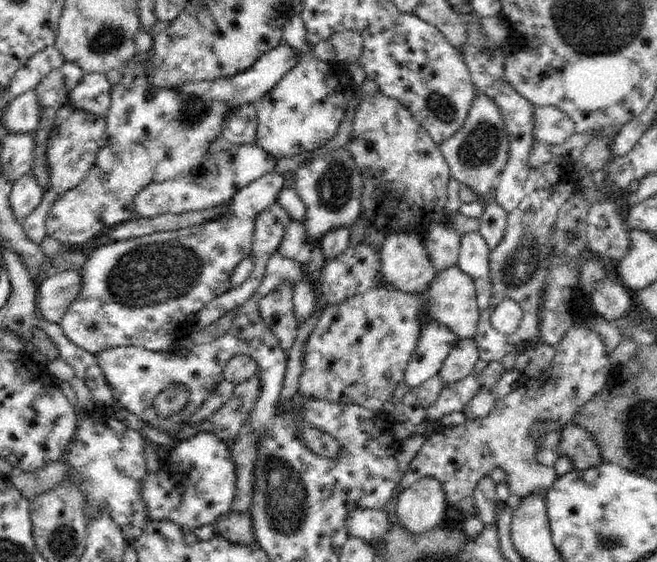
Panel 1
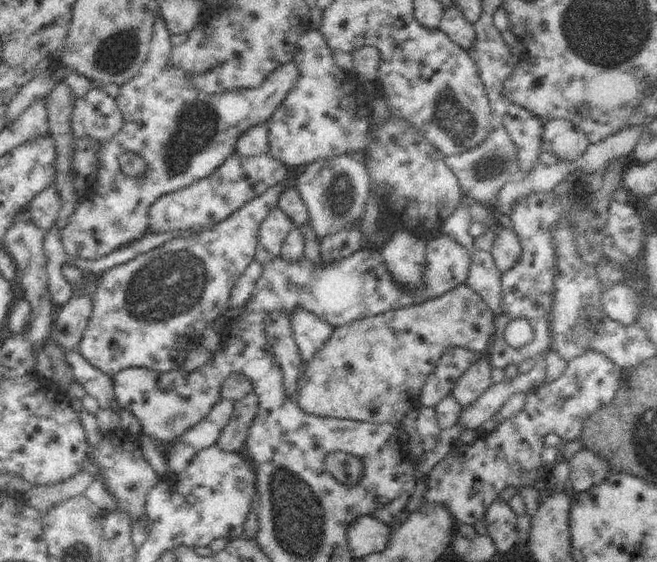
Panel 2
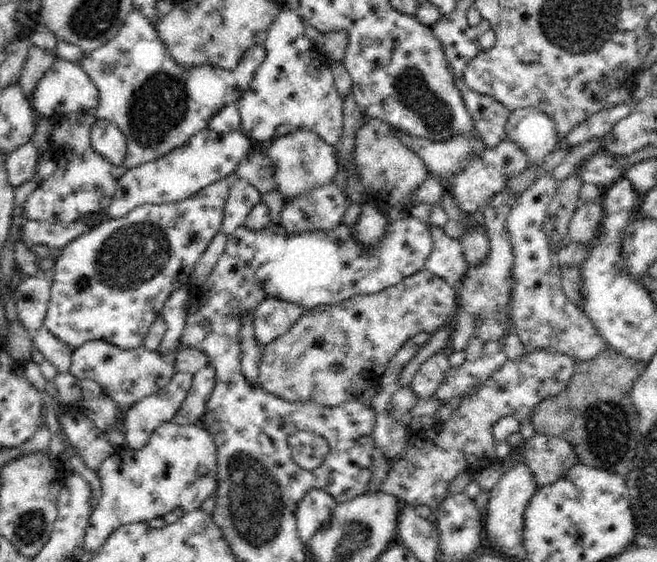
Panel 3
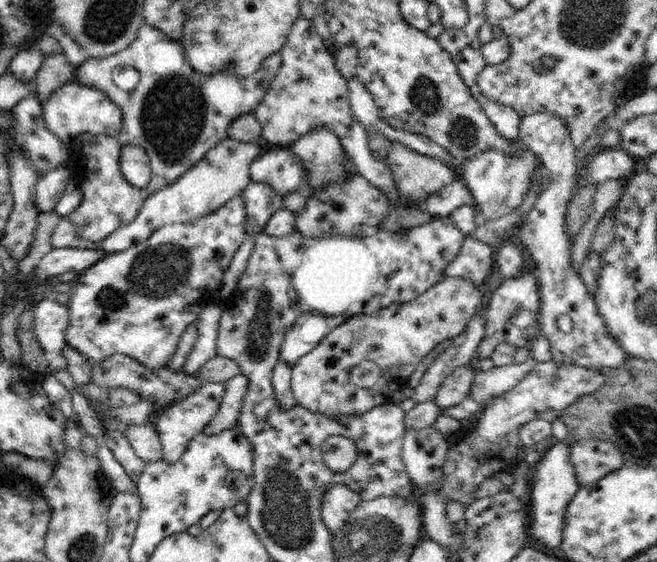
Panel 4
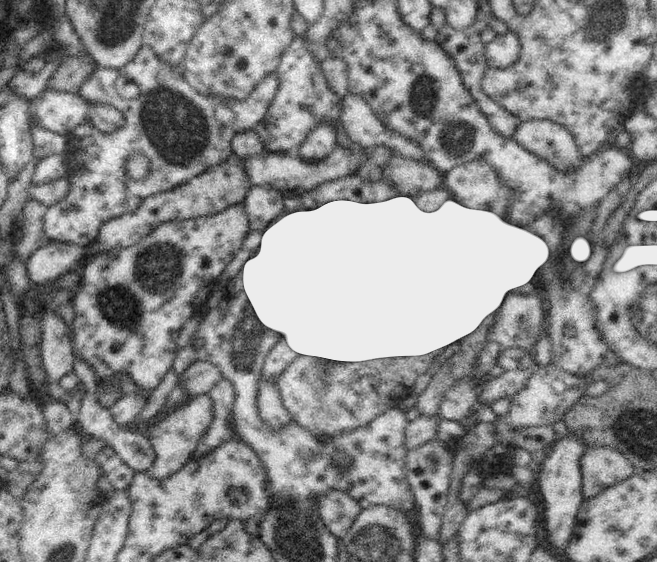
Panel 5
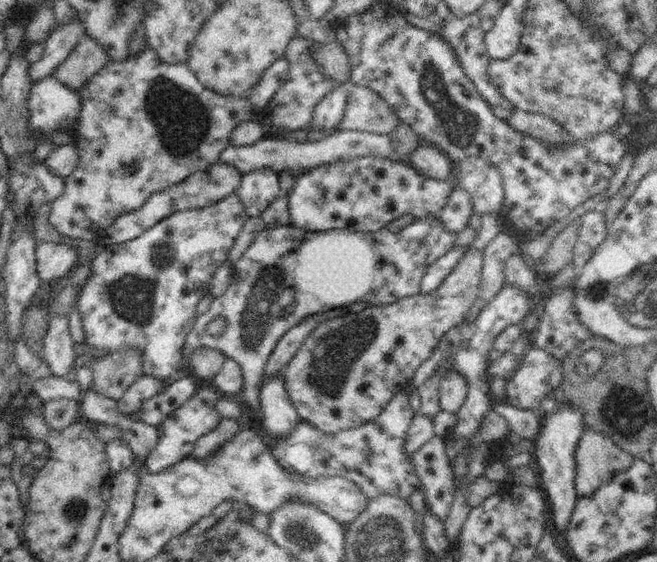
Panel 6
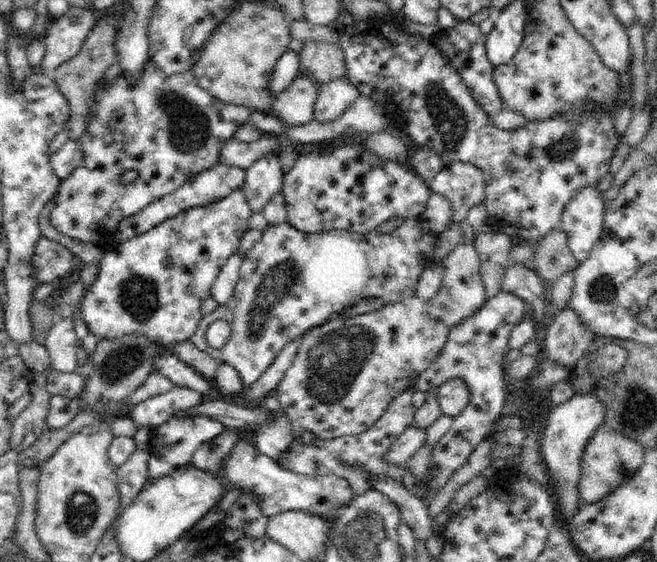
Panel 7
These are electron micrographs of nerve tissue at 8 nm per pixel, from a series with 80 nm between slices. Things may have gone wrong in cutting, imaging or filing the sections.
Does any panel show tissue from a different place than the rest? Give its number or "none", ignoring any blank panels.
none

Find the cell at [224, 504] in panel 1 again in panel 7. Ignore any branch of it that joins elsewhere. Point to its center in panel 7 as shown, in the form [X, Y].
[166, 509]

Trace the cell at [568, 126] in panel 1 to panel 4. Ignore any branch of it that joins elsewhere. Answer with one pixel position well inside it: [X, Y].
[544, 232]

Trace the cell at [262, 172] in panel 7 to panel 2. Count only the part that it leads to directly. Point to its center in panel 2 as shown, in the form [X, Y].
[275, 229]

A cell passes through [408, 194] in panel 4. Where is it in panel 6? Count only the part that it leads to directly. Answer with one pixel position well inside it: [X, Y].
[430, 163]

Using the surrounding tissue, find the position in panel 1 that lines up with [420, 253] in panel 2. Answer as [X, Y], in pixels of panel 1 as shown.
[414, 235]

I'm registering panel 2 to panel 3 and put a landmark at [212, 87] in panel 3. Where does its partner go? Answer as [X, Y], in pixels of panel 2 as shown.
[241, 112]

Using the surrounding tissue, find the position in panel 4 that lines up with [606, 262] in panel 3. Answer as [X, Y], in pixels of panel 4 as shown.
[630, 264]

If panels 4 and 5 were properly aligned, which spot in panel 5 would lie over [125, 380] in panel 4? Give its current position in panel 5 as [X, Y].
[122, 395]

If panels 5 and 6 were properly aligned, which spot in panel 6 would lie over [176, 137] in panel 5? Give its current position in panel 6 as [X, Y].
[176, 129]

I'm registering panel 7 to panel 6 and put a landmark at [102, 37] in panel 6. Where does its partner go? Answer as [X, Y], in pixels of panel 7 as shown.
[100, 42]

